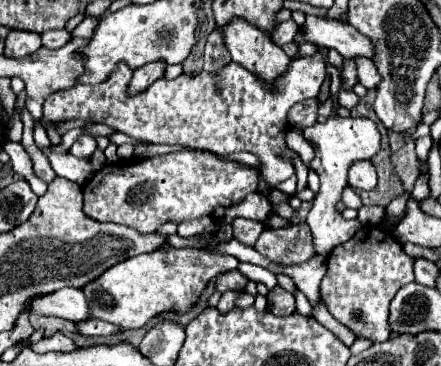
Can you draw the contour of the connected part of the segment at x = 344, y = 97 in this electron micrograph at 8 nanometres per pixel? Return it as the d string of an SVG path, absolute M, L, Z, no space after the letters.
M341 82L340 90L338 94L338 103L339 105L351 110L359 102L360 98L351 91L344 89L344 86Z

